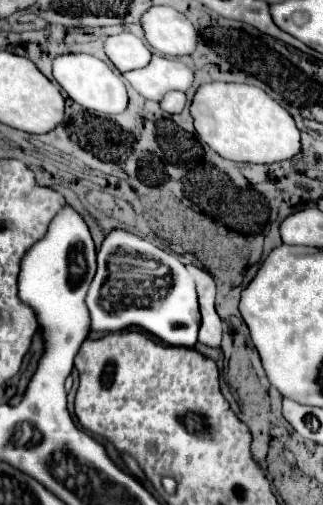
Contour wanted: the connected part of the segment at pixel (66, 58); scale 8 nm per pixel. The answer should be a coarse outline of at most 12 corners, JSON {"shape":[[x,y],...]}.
{"shape":[[87,53],[53,59],[53,79],[69,99],[121,113],[127,89]]}

